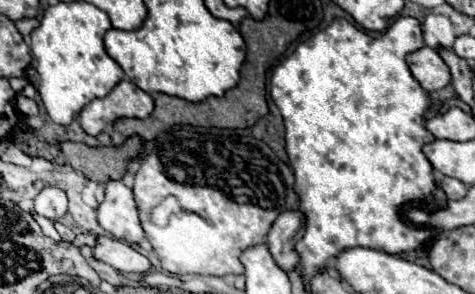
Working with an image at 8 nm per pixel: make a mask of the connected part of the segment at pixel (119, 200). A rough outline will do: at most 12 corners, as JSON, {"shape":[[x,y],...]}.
{"shape":[[105,184],[97,222],[111,236],[145,238],[133,192]]}

